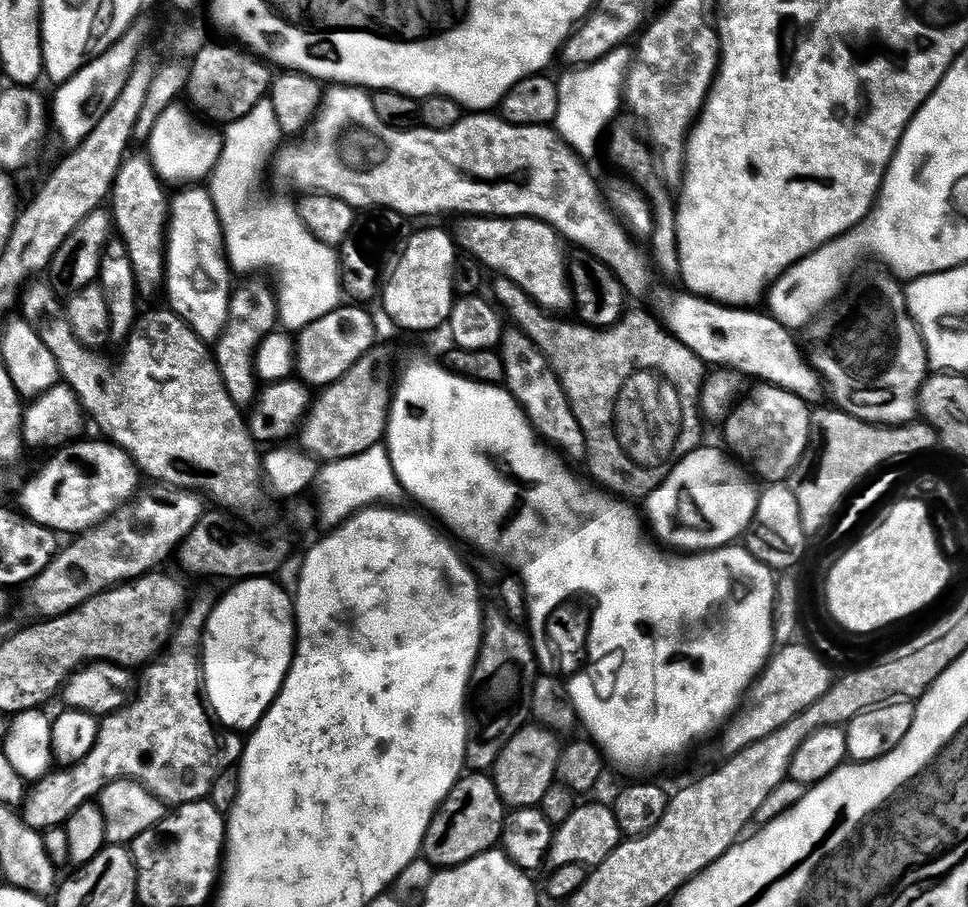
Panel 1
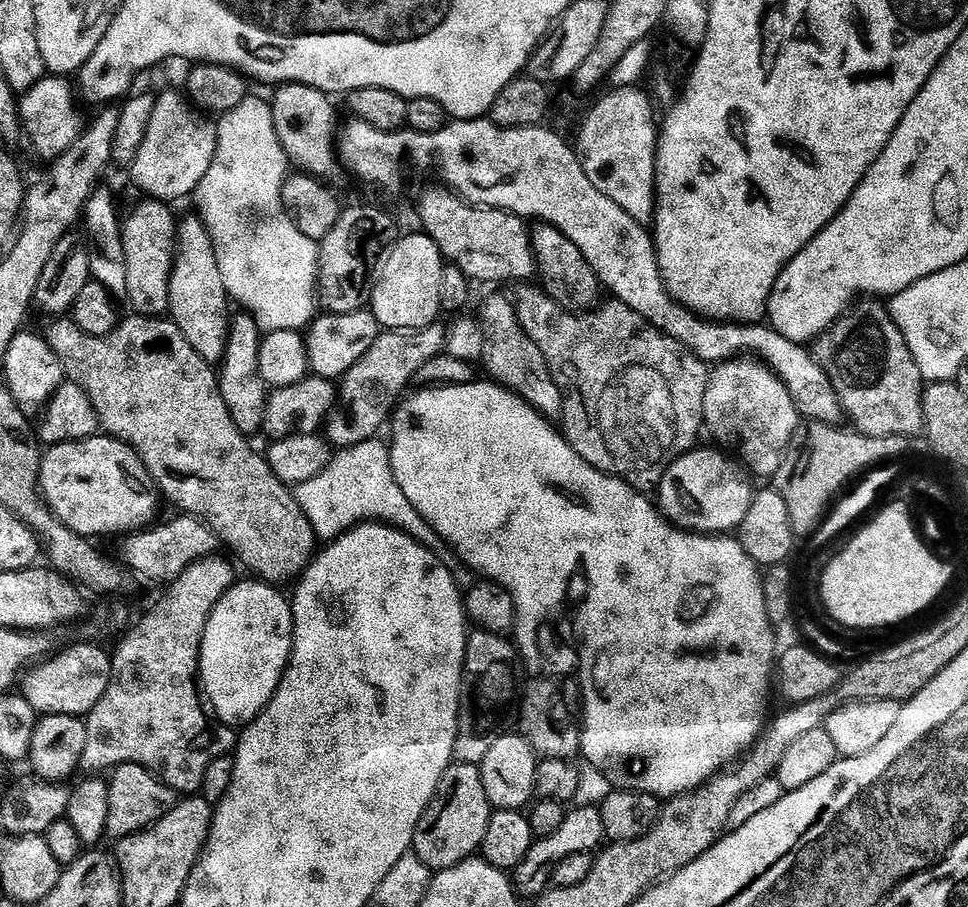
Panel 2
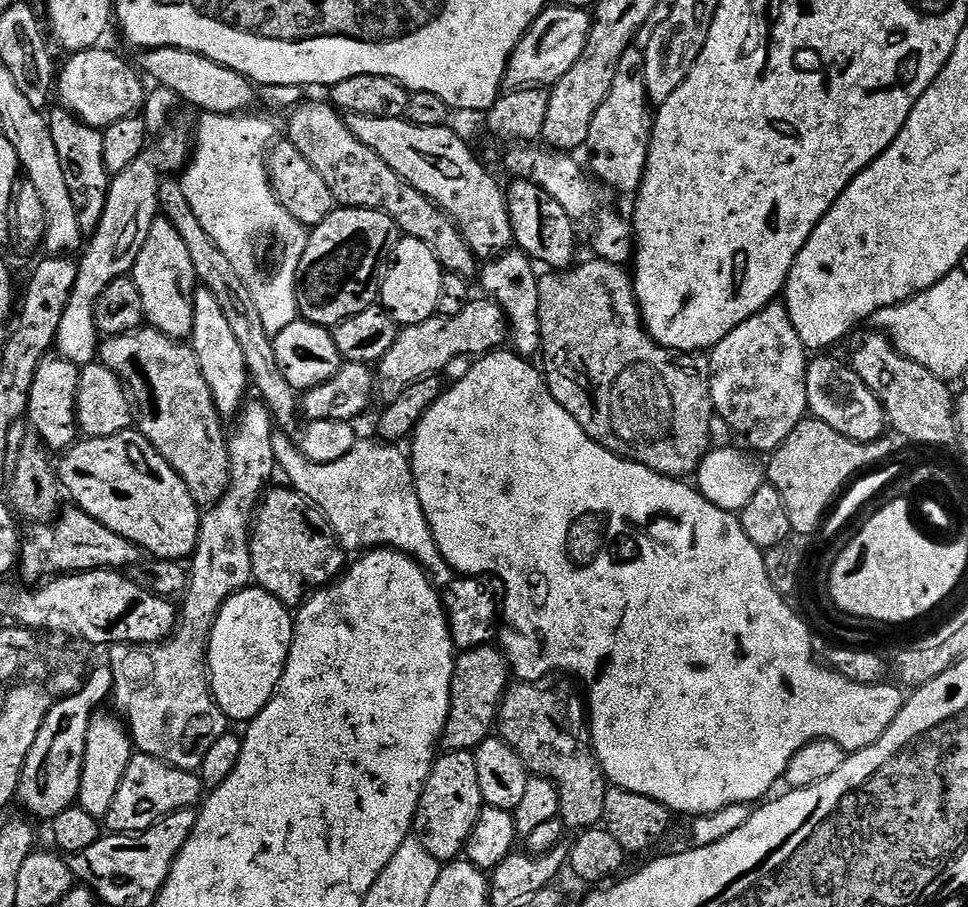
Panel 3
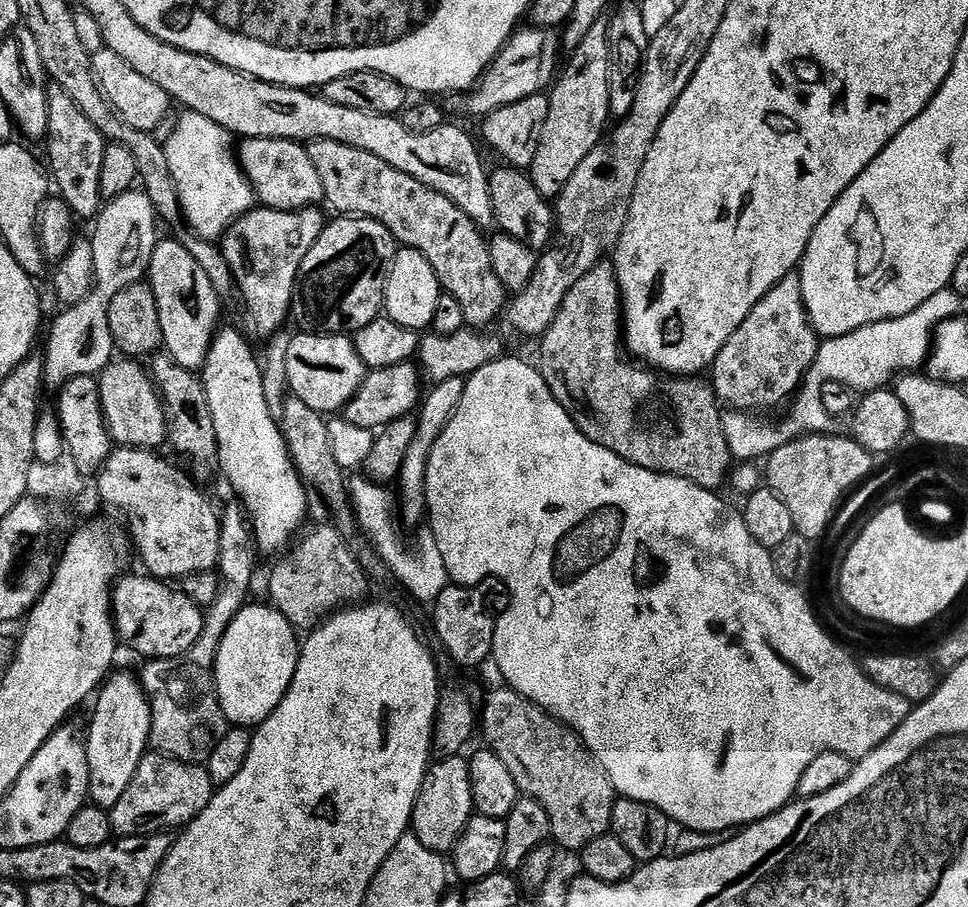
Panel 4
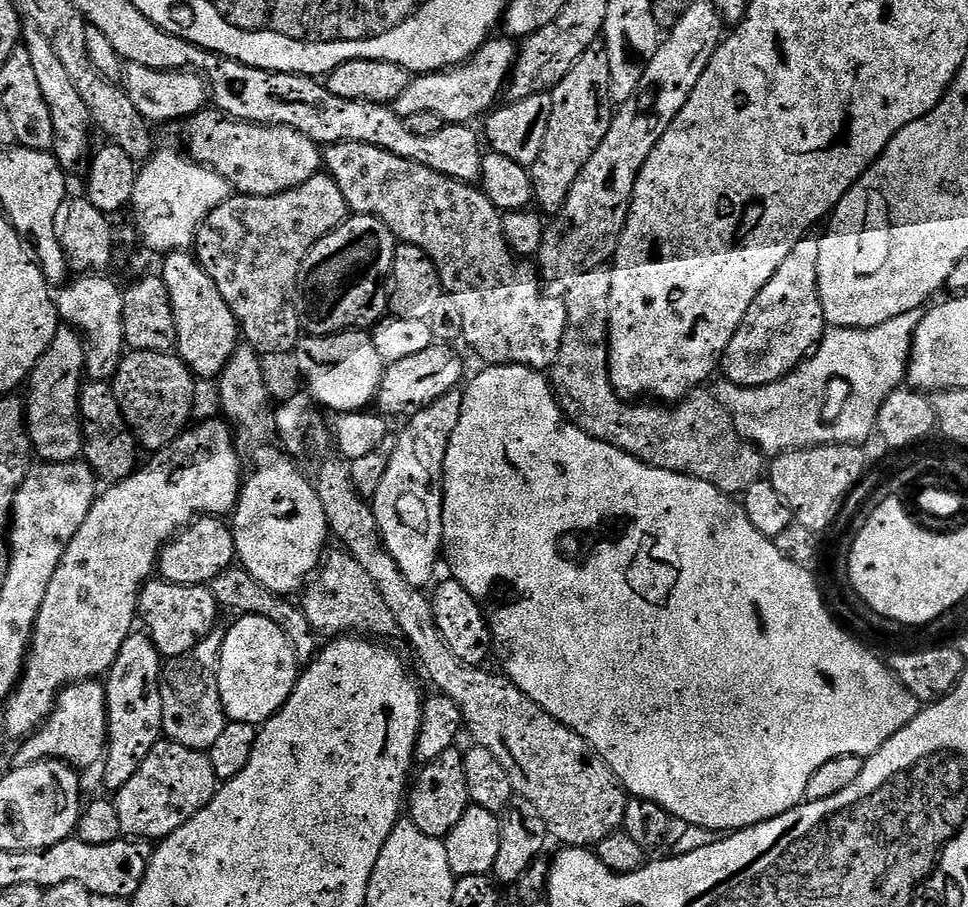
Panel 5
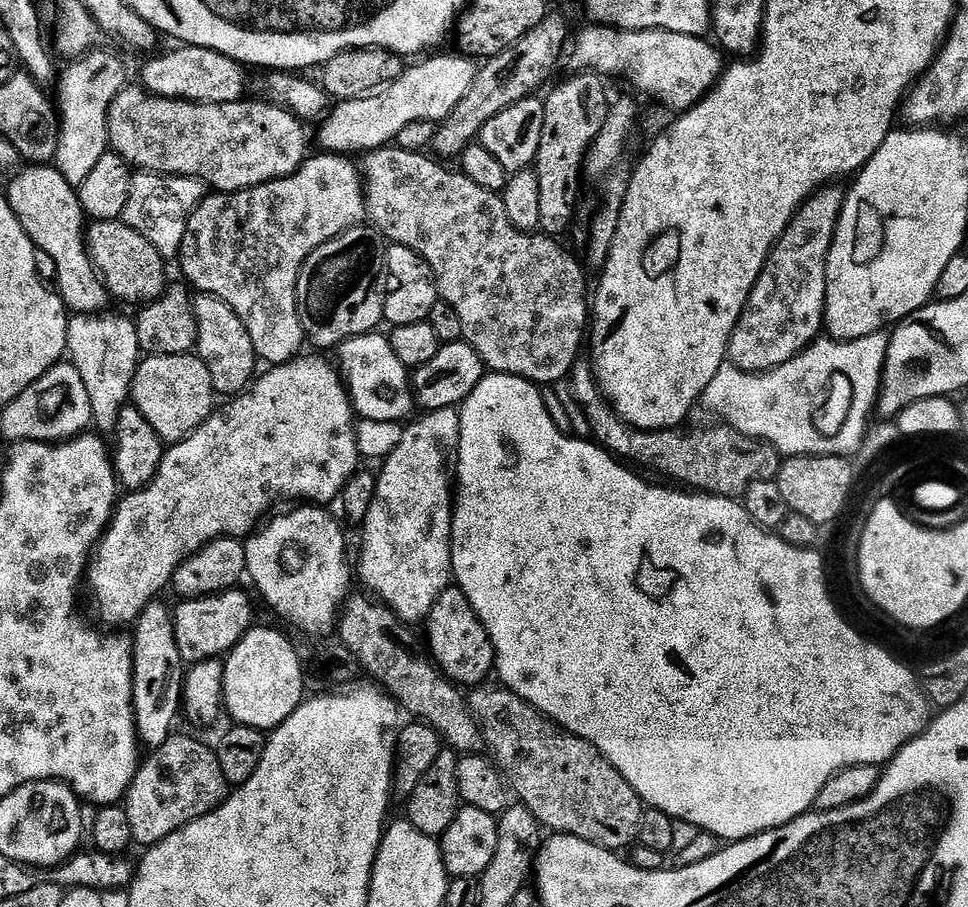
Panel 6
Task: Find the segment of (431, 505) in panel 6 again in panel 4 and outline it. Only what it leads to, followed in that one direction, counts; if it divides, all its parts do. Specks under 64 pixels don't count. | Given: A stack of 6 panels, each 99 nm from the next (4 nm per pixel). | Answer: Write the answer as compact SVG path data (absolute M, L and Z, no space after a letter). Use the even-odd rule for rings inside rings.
M463 376L446 378L435 385L436 389L434 389L429 396L427 393L427 395L423 397L422 407L419 409L418 419L416 421L414 442L410 445L410 450L406 453L406 462L402 462L402 470L398 477L398 483L400 483L400 492L398 488L398 500L402 505L402 520L405 525L416 524L420 519L422 521L425 519L426 497L424 494L424 483L426 482L428 459L432 453L434 442L438 442L442 430L450 422L450 418L462 398L465 383L466 380Z

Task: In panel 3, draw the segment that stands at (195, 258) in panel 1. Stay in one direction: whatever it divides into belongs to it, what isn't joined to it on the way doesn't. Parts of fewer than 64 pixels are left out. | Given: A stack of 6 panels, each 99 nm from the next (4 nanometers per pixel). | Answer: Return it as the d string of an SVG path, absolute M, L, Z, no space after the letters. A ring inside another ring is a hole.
M207 286L201 287L196 294L196 309L194 310L194 330L190 337L190 346L196 352L198 366L202 366L202 374L210 386L210 394L216 403L216 409L220 411L221 417L235 417L243 409L246 403L248 388L250 392L250 377L248 375L248 366L246 358L242 356L242 346L238 346L238 338L234 338L234 333L230 330L230 322L226 322L226 314L222 306L218 304L218 298Z

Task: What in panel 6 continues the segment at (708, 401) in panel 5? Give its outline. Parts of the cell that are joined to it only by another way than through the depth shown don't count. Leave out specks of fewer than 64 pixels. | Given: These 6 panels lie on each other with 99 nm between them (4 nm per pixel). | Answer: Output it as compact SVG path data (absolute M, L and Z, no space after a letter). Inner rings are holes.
M578 362L572 367L570 381L572 380L572 392L576 395L578 403L584 407L588 415L588 424L592 427L591 435L595 443L605 447L613 456L633 465L641 464L644 468L657 468L664 476L673 476L673 481L681 485L691 485L693 489L703 490L713 496L726 496L729 498L743 497L744 491L750 486L750 482L759 480L775 480L780 472L782 457L779 450L764 440L756 440L753 436L747 436L745 432L739 432L736 428L719 426L720 428L696 428L693 432L684 432L680 428L663 428L661 432L646 432L642 428L628 424L613 410L605 395L596 383L596 373L591 363Z

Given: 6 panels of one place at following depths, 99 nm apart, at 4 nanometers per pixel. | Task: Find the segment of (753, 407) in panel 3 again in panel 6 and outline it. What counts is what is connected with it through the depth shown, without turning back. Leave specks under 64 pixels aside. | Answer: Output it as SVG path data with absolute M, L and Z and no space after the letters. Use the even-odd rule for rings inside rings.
M825 186L812 193L792 220L792 225L772 249L768 265L762 270L754 290L744 307L744 313L732 331L728 343L727 359L740 367L743 372L769 372L793 360L800 352L821 335L824 328L824 307L826 306L826 266L832 249L832 239L844 209L845 189L840 186Z

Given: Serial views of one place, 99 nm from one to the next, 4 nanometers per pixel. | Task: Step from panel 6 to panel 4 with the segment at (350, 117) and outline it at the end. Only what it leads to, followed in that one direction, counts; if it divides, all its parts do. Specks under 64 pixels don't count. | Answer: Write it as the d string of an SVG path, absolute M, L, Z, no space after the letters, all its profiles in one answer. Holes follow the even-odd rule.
M521 27L512 33L512 37L504 43L504 49L496 55L496 61L480 77L478 87L467 93L468 108L477 118L488 116L502 106L522 102L522 98L541 95L553 83L558 67L556 68L556 48L548 37L551 35L545 29L527 27Z

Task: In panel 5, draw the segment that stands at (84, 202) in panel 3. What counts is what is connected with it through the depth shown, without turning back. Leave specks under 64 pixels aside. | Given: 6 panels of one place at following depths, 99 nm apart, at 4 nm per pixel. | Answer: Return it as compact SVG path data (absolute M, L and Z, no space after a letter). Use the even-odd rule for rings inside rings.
M28 26L22 32L22 46L30 54L30 66L34 66L38 86L42 89L42 98L46 98L46 106L50 106L50 118L54 122L54 146L51 153L56 157L60 168L65 174L73 174L89 163L90 153L93 151L92 132L94 125L88 117L86 102L82 102L82 94L74 87L74 82L62 66L62 62L54 55L50 42L46 42L44 35L37 28Z

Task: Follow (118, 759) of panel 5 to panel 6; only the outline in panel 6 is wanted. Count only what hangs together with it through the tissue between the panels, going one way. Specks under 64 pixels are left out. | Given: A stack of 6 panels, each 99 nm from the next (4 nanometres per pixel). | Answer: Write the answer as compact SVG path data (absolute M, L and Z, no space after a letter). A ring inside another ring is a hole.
M157 598L144 607L136 619L132 636L132 709L136 715L139 743L148 750L162 746L173 735L172 723L176 715L181 715L182 696L179 691L168 692L168 688L175 684L177 687L186 672L172 625L173 609L167 608L162 601Z

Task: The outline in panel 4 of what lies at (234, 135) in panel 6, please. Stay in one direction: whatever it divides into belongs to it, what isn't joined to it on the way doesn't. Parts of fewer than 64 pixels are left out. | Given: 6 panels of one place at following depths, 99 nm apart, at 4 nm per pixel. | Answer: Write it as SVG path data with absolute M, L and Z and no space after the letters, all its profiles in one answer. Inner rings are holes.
M244 138L238 144L238 159L261 205L293 212L319 205L324 200L322 178L318 178L318 170L303 143L274 138Z

